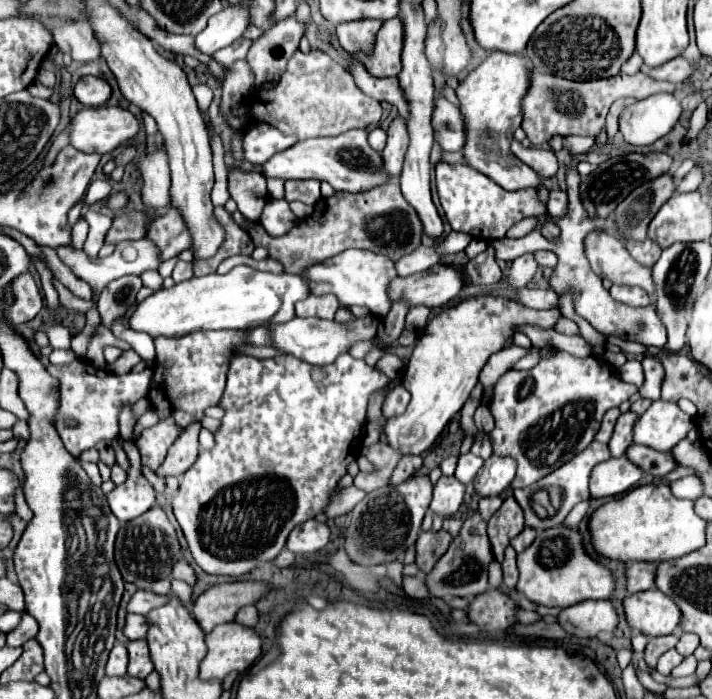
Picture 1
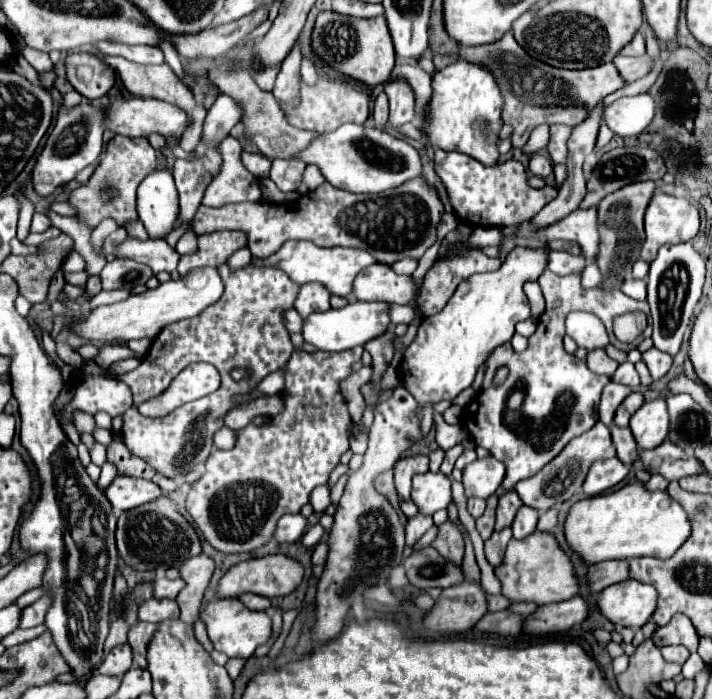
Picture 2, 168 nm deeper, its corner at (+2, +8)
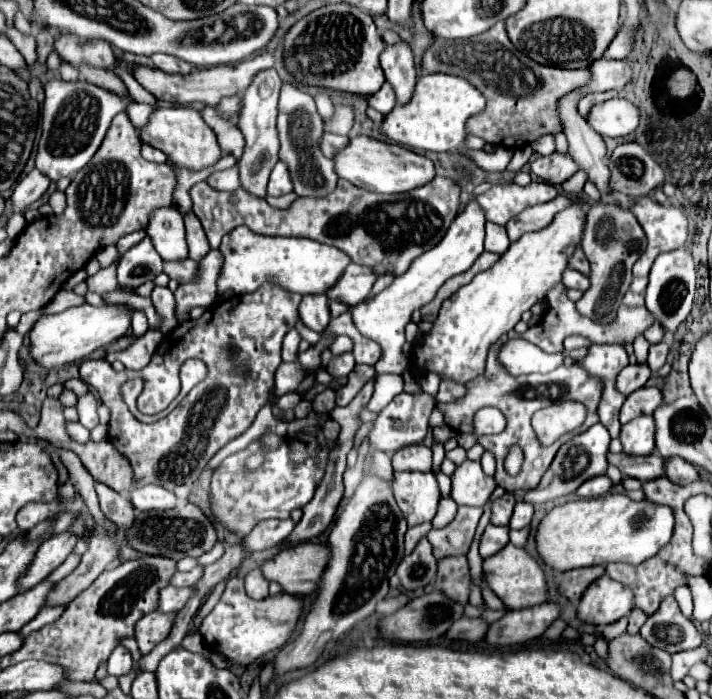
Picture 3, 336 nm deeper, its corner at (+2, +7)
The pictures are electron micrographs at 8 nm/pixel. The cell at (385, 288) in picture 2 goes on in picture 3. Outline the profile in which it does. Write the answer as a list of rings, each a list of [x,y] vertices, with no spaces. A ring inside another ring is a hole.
[[[350,264],[342,272],[342,278],[334,286],[330,286],[326,296],[328,300],[336,300],[346,306],[356,306],[368,298],[374,282],[376,282],[376,276],[370,268]]]

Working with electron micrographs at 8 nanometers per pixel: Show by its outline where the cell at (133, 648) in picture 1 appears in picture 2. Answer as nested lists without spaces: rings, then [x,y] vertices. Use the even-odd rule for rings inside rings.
[[[136,623],[130,627],[128,631],[128,643],[134,651],[134,665],[146,669],[148,661],[146,661],[146,649],[148,649],[148,641],[154,635],[156,625],[154,623]]]

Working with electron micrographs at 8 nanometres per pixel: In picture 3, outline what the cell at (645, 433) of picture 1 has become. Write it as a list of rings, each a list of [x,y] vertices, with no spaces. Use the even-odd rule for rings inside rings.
[[[638,416],[624,424],[620,430],[620,442],[624,454],[650,456],[654,452],[654,418]]]

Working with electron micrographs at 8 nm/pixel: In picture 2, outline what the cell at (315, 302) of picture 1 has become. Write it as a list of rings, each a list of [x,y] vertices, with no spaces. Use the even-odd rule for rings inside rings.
[[[306,283],[300,287],[298,297],[294,301],[294,309],[306,319],[314,311],[330,309],[330,291],[318,283]]]

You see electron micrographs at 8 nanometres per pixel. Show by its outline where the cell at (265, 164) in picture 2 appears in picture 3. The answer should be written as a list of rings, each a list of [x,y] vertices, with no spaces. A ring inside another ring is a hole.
[[[204,106],[200,110],[200,116],[210,124],[210,128],[218,134],[218,142],[222,146],[222,150],[226,154],[232,154],[236,158],[242,156],[242,150],[244,150],[244,136],[242,132],[238,130],[238,126],[234,126],[232,122],[226,122],[224,118],[220,118],[216,114],[216,110],[212,106]]]

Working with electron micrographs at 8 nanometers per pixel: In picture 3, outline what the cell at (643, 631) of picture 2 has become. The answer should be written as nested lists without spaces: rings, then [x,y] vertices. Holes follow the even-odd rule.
[[[634,606],[634,610],[630,610],[630,614],[628,614],[628,632],[638,634],[640,626],[646,622],[646,618],[648,616],[642,610],[638,610],[638,606]]]

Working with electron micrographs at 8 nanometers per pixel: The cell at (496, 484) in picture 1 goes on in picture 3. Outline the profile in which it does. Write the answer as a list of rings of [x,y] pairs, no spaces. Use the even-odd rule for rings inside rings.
[[[466,460],[450,476],[450,496],[458,506],[484,506],[496,488],[496,480],[482,472],[480,462]]]

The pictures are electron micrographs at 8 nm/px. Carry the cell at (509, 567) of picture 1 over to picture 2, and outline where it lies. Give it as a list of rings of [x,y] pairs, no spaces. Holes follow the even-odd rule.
[[[506,527],[502,529],[500,533],[492,533],[492,537],[484,543],[484,551],[486,551],[486,559],[492,567],[498,567],[502,565],[504,561],[504,551],[506,551],[506,545],[508,541],[512,539],[512,529]]]

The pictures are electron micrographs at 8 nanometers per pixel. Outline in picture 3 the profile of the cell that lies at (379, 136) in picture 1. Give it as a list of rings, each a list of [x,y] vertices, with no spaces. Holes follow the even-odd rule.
[[[384,82],[382,88],[380,88],[376,94],[372,94],[372,96],[368,98],[368,104],[370,104],[372,108],[376,108],[378,112],[388,114],[388,112],[394,108],[394,104],[396,104],[394,88],[392,88],[388,82]]]

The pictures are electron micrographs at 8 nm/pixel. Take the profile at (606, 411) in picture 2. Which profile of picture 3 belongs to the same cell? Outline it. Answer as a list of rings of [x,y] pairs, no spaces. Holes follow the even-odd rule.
[[[630,364],[630,366],[626,366],[626,368],[618,374],[616,386],[618,386],[618,390],[620,390],[622,394],[628,396],[628,394],[632,394],[634,390],[646,386],[648,380],[650,380],[650,368],[648,368],[648,364]]]

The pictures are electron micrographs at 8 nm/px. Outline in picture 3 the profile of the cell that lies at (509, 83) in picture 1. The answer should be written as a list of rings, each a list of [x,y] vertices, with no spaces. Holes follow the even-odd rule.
[[[426,74],[420,76],[414,94],[406,106],[398,106],[384,116],[378,130],[392,142],[406,146],[410,150],[426,150],[426,152],[454,152],[464,146],[466,138],[466,120],[472,114],[484,110],[484,96],[464,78],[448,76],[448,74]]]

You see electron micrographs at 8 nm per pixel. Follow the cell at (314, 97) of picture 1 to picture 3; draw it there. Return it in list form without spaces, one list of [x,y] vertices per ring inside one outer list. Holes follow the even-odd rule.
[[[336,104],[334,106],[336,112],[330,120],[324,120],[324,126],[326,126],[326,132],[332,132],[332,134],[348,134],[348,130],[352,128],[354,124],[354,114],[352,114],[352,108],[350,106],[344,106],[344,104]]]

